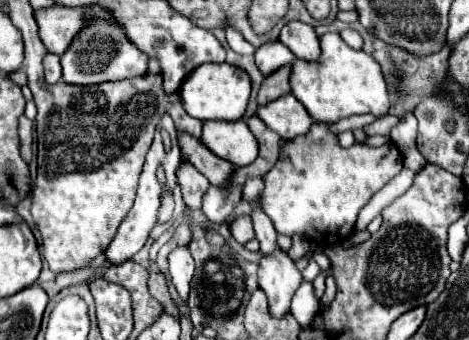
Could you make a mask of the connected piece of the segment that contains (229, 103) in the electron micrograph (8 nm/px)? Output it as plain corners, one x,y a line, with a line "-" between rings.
205,63
185,77
179,87
179,99
185,111
199,121
237,121
243,117
251,93
249,75
229,63

